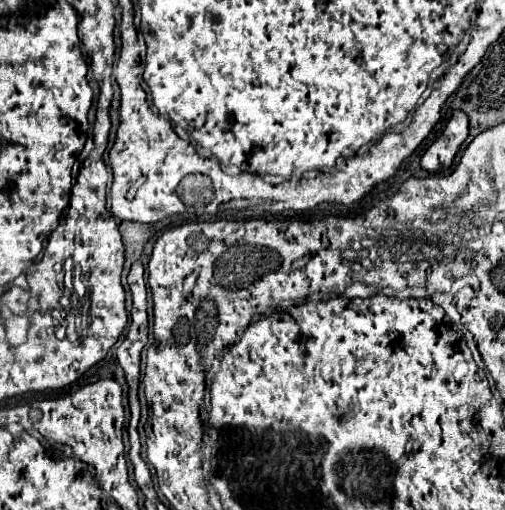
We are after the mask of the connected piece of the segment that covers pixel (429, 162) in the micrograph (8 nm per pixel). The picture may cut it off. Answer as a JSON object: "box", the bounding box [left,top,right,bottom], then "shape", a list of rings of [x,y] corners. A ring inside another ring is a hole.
{"box":[421,111,469,173],"shape":[[[455,111],[443,135],[421,157],[421,167],[429,173],[447,171],[453,165],[453,159],[459,153],[459,147],[463,145],[467,135],[469,135],[469,119],[463,111]]]}

